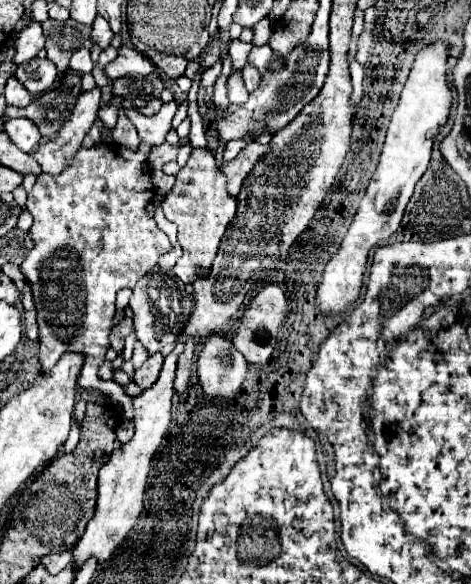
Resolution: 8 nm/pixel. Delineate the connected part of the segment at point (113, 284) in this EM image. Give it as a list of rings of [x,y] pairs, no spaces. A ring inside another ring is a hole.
[[[164,102],[158,114],[144,116],[140,112],[127,109],[125,111],[140,136],[140,148],[136,152],[116,144],[116,142],[100,142],[92,148],[78,148],[70,164],[62,174],[40,174],[34,188],[28,194],[26,208],[30,210],[34,224],[30,228],[34,250],[22,262],[22,274],[32,284],[34,304],[38,310],[38,326],[40,326],[40,366],[42,372],[50,372],[56,364],[58,356],[66,352],[84,354],[84,364],[78,374],[77,384],[87,388],[98,389],[112,401],[122,418],[132,420],[134,408],[132,401],[122,387],[113,380],[100,380],[98,366],[102,364],[106,350],[110,346],[108,334],[114,324],[116,314],[116,292],[120,288],[134,288],[136,282],[154,268],[154,246],[170,246],[168,236],[158,230],[154,218],[148,216],[148,204],[152,202],[154,190],[150,182],[148,170],[148,150],[152,146],[160,146],[166,141],[166,135],[172,128],[172,118],[178,110],[178,104]]]

